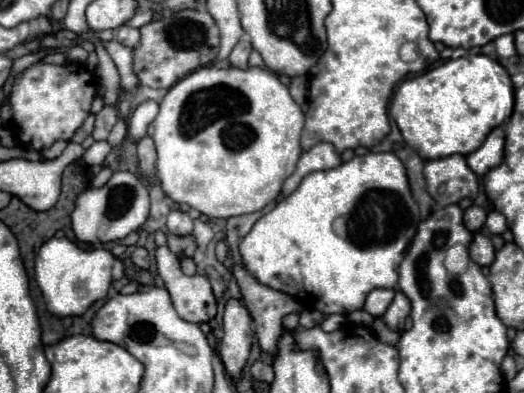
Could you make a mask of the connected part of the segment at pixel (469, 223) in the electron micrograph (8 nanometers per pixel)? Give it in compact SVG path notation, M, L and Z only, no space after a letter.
M469 206L465 210L465 226L471 232L479 232L487 220L487 212L481 206Z

